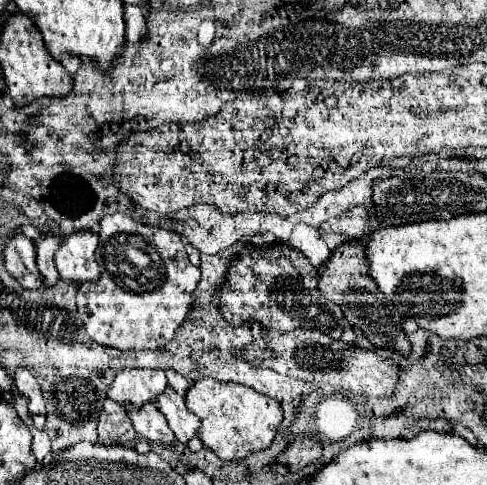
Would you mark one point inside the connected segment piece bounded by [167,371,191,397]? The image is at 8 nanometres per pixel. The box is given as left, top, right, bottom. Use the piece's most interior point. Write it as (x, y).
(178, 384)

